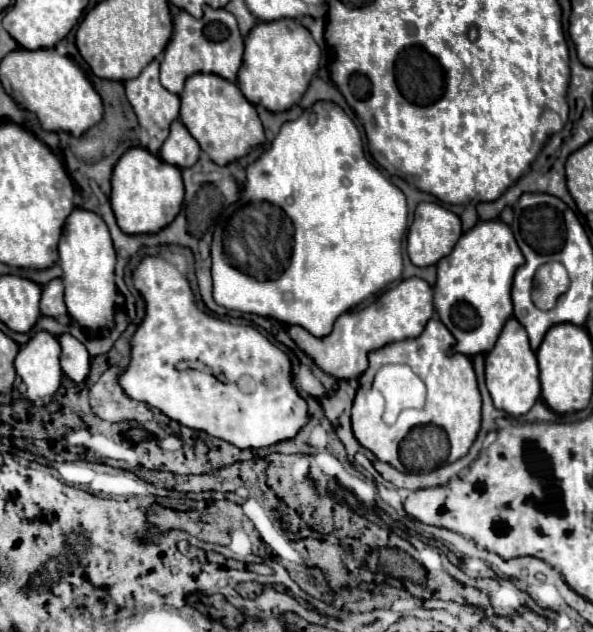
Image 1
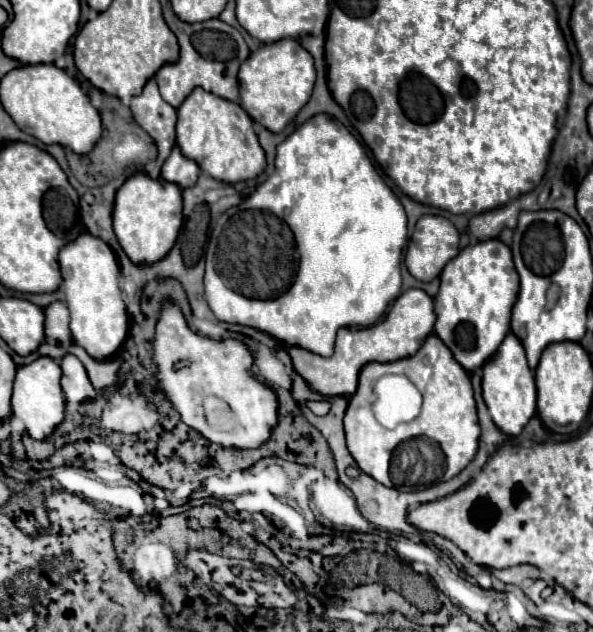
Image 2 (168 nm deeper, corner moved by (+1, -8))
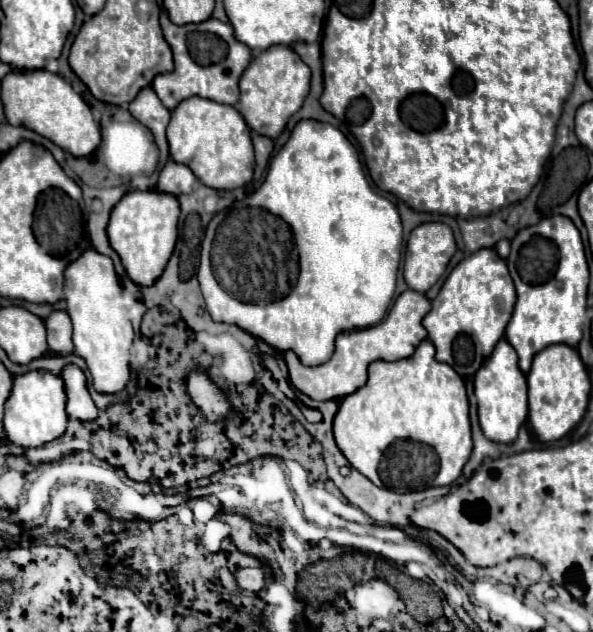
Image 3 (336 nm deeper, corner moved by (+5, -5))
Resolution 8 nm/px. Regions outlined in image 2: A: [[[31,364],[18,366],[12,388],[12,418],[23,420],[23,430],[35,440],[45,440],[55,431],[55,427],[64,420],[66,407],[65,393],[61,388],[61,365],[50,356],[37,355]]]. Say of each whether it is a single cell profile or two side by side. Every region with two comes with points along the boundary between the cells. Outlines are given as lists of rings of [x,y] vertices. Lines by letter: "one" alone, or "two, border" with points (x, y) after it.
A: one

